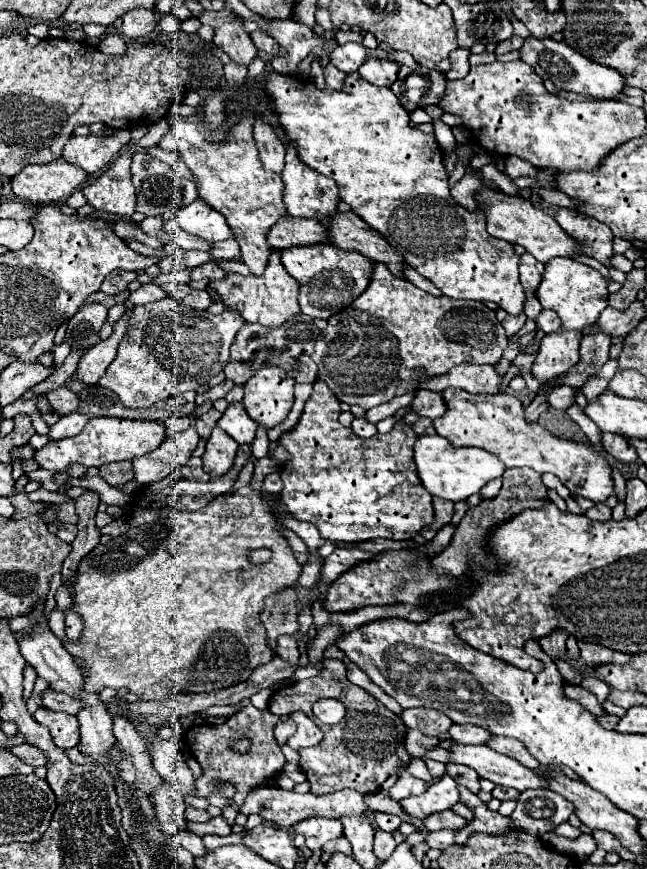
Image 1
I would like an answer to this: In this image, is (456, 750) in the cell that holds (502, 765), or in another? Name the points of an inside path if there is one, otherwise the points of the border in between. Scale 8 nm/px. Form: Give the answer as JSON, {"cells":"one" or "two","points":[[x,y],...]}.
{"cells":"one","points":[[478,760]]}

